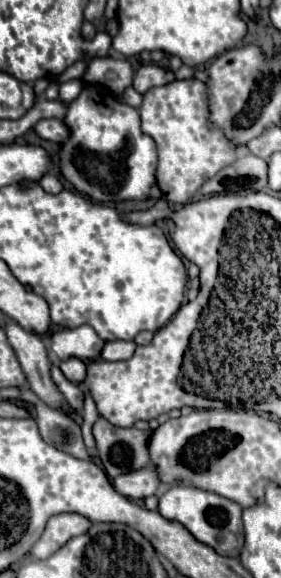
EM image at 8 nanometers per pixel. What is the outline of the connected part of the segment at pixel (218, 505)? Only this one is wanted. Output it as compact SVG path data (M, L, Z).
M169 487L159 499L159 513L165 519L173 519L183 523L197 541L213 547L217 553L227 557L239 557L243 549L243 521L241 521L241 505L225 499L217 493L195 489L195 487Z

